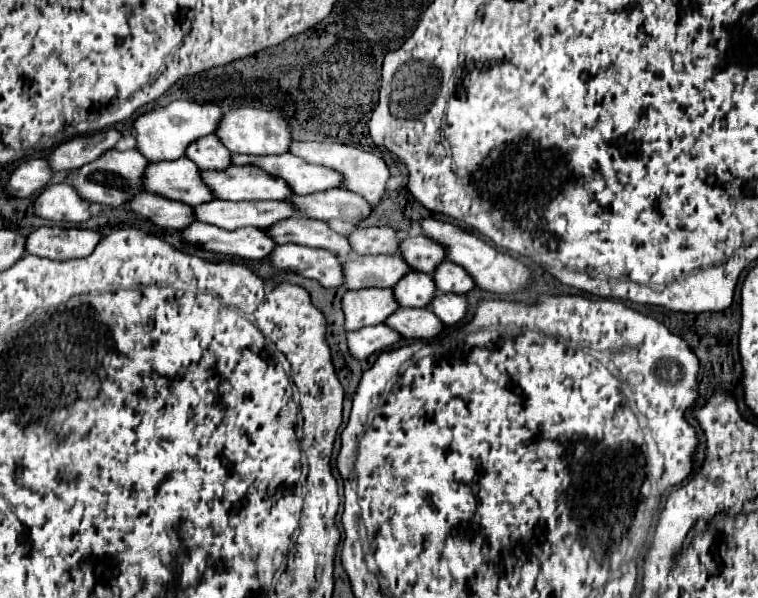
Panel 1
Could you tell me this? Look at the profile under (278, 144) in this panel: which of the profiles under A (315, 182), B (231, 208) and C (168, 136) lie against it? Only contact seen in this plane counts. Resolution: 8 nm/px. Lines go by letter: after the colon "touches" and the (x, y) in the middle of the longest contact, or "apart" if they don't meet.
A: touches (259, 155)
B: apart
C: touches (219, 122)

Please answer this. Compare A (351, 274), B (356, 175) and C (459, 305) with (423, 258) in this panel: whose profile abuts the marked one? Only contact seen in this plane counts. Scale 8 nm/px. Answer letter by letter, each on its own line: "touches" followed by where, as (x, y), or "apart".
A: touches (404, 261)
B: apart
C: apart

